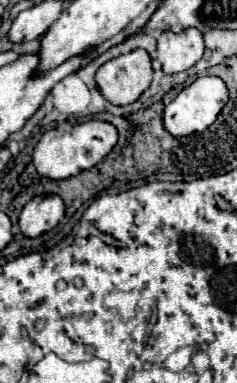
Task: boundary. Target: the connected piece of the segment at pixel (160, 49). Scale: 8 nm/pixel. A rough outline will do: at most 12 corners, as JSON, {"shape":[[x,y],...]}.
{"shape":[[197,29],[163,31],[157,61],[167,75],[193,67],[203,57]]}

